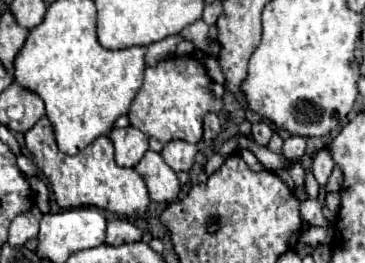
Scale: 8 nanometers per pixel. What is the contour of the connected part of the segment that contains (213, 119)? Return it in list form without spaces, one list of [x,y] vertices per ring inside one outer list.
[[[208,114],[204,118],[204,142],[210,144],[220,134],[220,120],[216,114]]]

